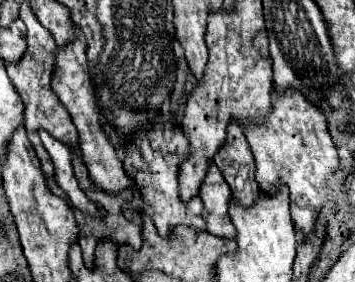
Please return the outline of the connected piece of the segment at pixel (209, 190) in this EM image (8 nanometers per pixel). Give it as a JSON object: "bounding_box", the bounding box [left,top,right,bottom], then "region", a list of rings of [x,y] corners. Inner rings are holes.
{"bounding_box":[199,162,235,238],"region":[[[211,162],[211,168],[207,168],[207,176],[203,178],[203,184],[199,188],[199,196],[205,206],[201,216],[207,224],[207,232],[221,236],[221,238],[235,238],[235,228],[227,214],[231,190],[223,174],[213,162]]]}

